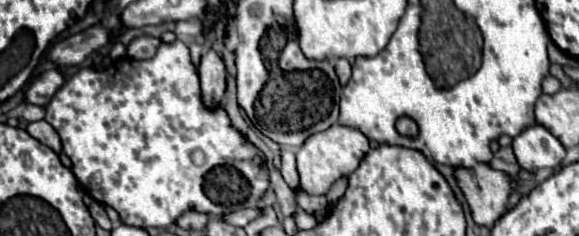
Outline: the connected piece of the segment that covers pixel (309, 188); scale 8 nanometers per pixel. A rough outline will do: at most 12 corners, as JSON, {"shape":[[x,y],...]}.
{"shape":[[334,124],[296,152],[300,188],[326,194],[368,150],[360,130]]}

